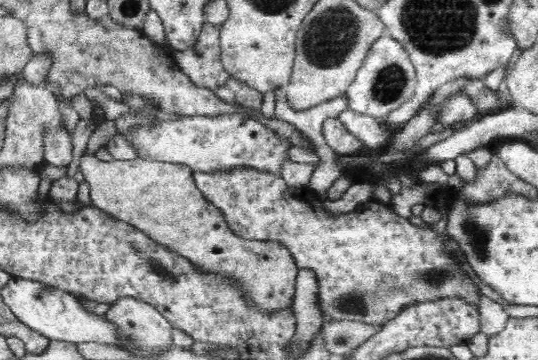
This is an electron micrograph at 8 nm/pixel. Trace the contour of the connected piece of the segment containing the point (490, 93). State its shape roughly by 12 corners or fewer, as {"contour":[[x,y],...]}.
{"contour":[[459,77],[462,93],[485,114],[511,106],[483,79]]}

